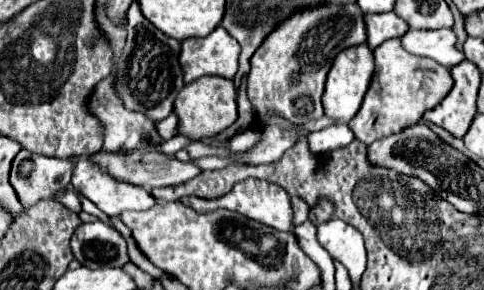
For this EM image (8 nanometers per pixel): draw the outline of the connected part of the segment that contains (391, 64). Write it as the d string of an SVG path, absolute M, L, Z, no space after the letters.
M387 39L385 43L381 43L381 47L373 49L373 55L375 55L373 83L379 85L379 91L365 93L359 113L349 123L351 131L355 131L355 137L365 145L371 145L377 139L395 135L419 123L421 115L439 105L453 87L453 79L447 67L435 63L433 59L415 57L407 53L401 47L399 39Z

